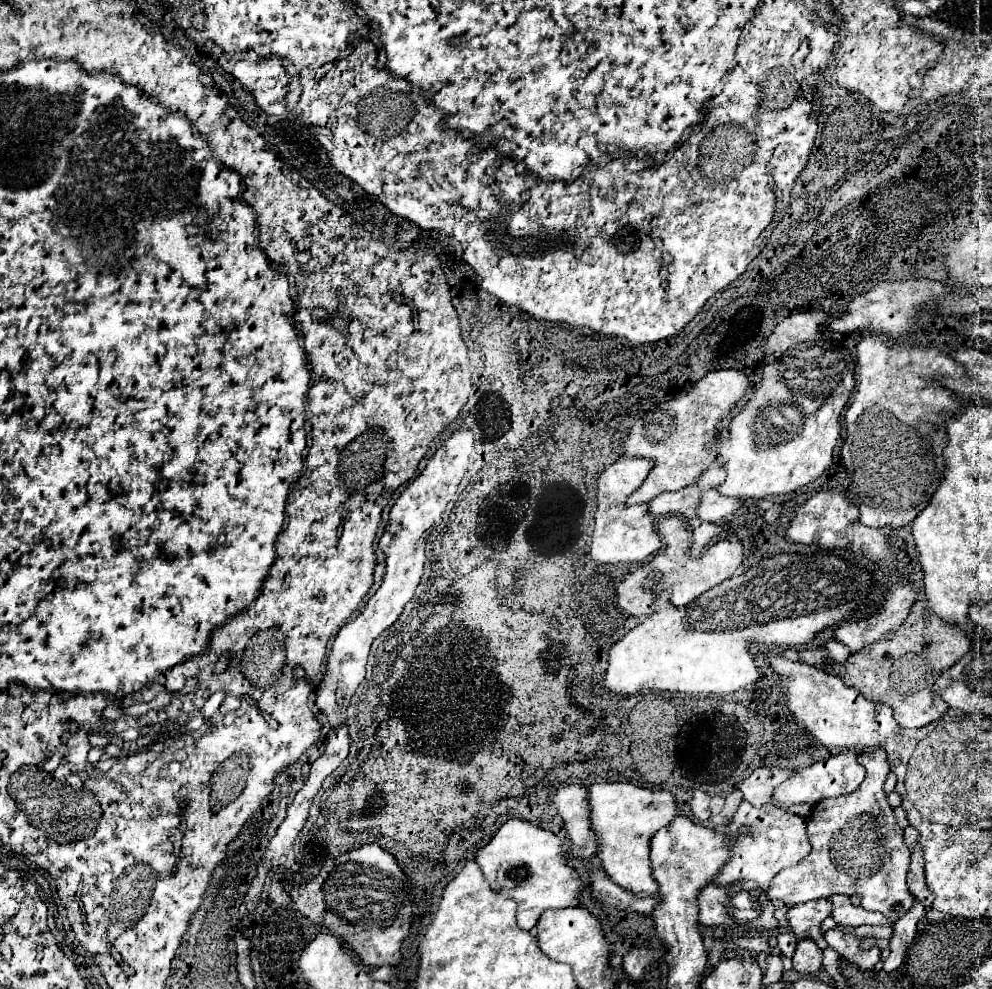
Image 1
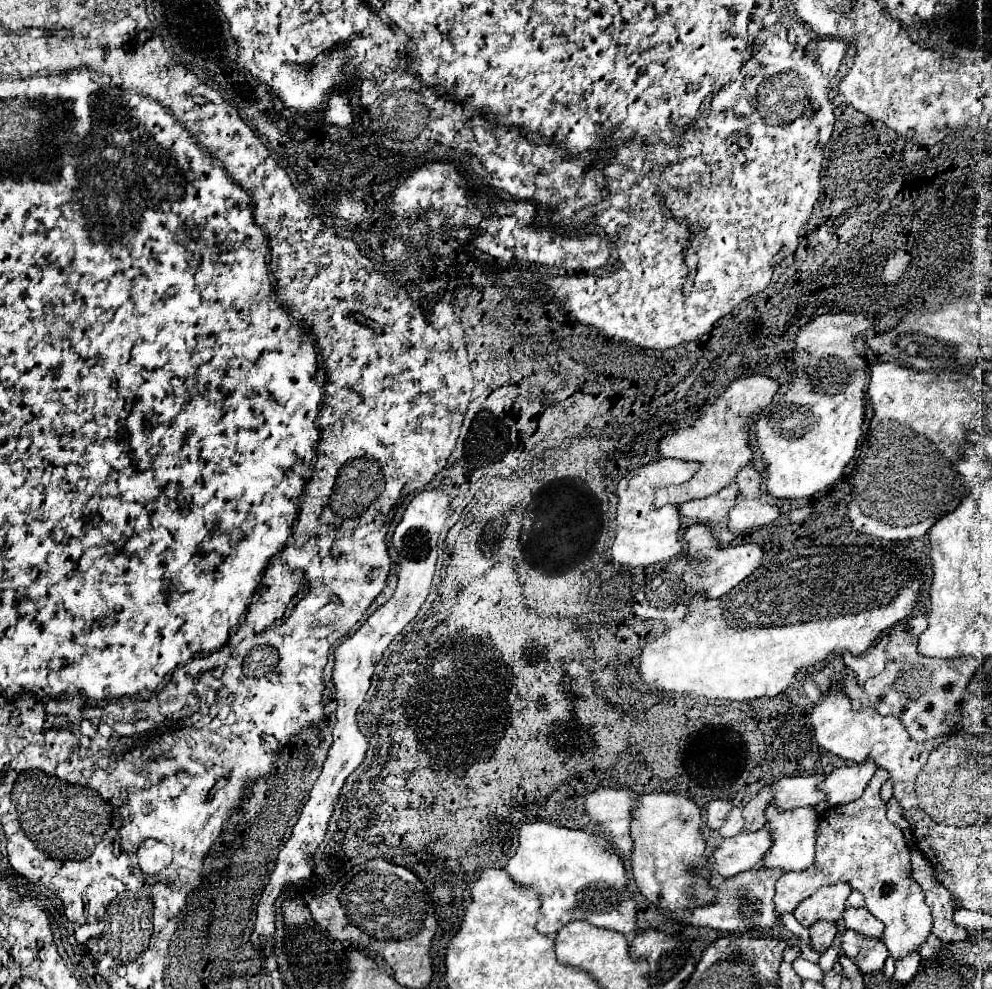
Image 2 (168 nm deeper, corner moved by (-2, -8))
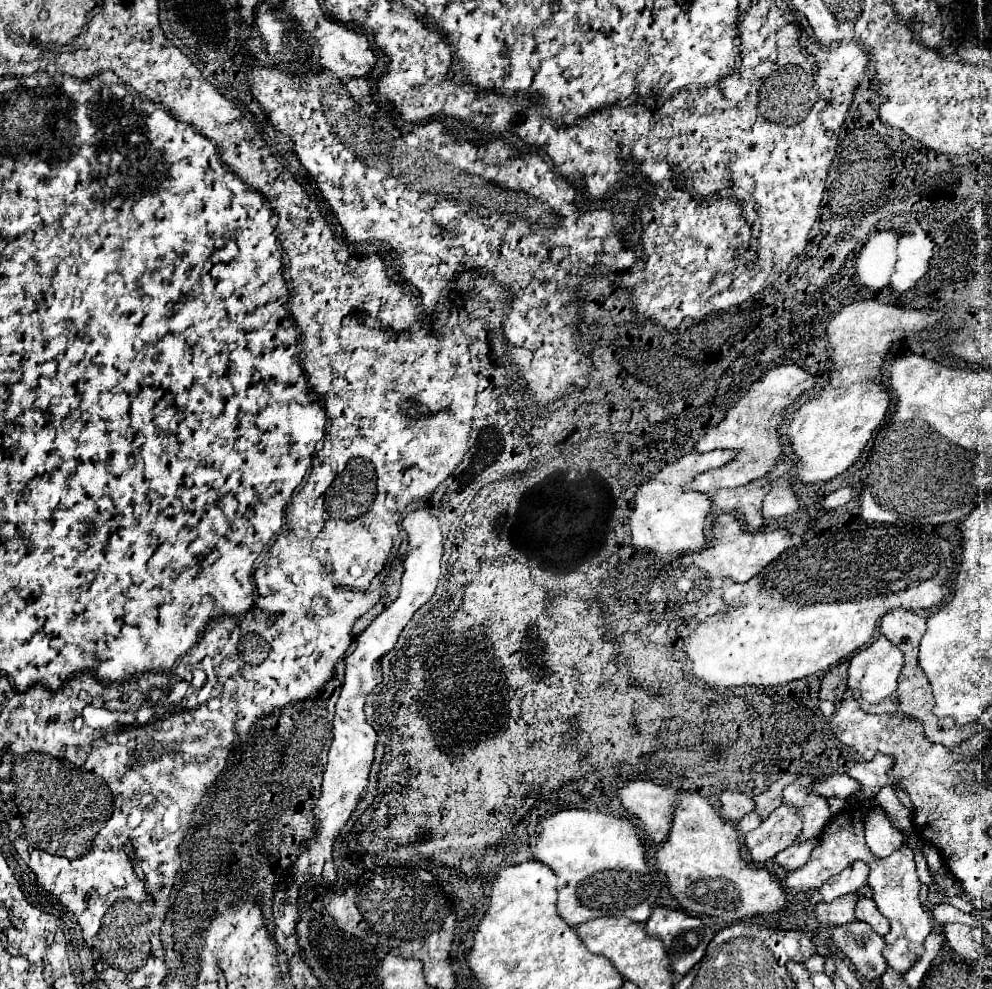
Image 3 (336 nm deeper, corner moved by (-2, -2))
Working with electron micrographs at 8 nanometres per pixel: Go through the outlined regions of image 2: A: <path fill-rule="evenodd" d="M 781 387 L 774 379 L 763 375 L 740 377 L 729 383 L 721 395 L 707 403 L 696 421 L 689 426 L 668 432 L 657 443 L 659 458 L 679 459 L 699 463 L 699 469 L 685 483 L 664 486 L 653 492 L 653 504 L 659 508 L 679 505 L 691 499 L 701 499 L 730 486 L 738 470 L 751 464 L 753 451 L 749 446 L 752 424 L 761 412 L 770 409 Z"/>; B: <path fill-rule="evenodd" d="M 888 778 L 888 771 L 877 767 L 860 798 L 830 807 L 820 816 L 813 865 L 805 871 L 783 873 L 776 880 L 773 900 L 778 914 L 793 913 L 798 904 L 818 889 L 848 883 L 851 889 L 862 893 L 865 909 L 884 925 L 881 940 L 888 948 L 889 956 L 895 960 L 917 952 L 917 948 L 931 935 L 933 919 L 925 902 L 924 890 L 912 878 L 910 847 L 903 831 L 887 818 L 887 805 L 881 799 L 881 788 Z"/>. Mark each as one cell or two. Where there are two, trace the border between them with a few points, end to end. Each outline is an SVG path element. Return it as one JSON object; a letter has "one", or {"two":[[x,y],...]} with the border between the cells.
{"A":"one","B":"one"}

